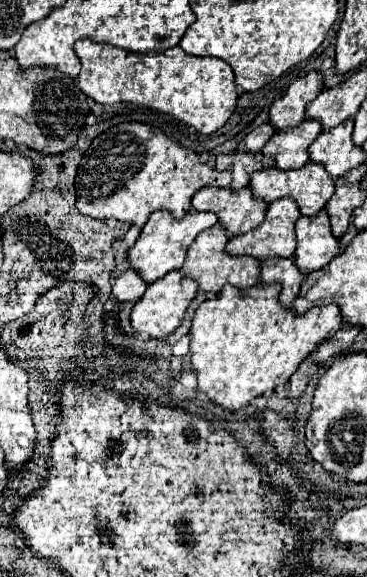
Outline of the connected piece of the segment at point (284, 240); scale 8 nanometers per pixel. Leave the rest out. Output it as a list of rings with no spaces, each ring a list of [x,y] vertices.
[[[280,199],[272,205],[268,205],[266,217],[256,229],[230,239],[228,245],[226,245],[226,253],[232,255],[232,257],[248,255],[248,257],[254,257],[258,261],[266,261],[270,257],[292,257],[294,249],[296,249],[294,223],[298,221],[298,217],[300,217],[300,211],[296,207],[296,201],[294,199]]]

